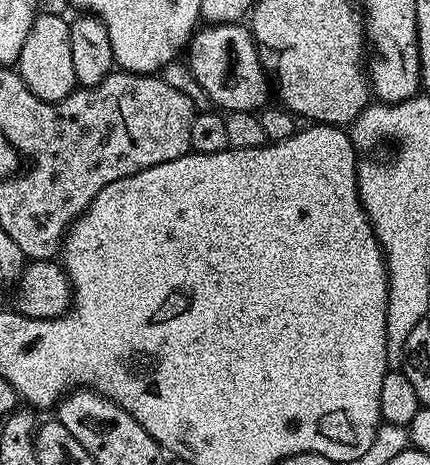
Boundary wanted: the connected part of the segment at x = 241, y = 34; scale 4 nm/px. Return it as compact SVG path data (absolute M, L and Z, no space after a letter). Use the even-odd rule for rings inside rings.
M234 22L205 25L192 35L190 54L191 50L192 74L196 77L197 84L217 102L215 105L221 111L251 110L256 112L269 105L268 82L270 86L270 78L269 75L268 78L264 75L264 66L260 63L261 51L247 25Z

